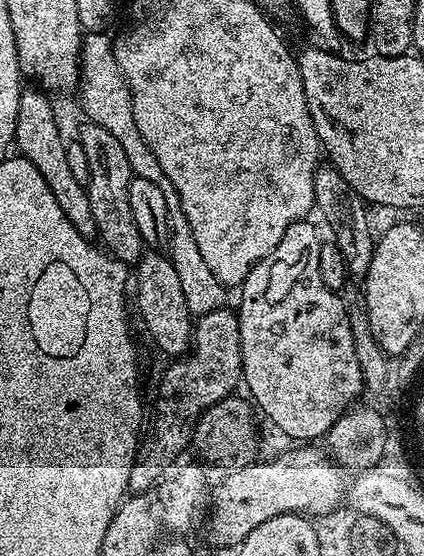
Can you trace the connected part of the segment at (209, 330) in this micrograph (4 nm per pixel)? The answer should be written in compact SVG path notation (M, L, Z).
M212 309L208 314L197 316L192 330L192 348L183 357L175 358L169 364L172 366L161 375L156 389L156 410L150 413L152 437L145 436L136 447L136 459L128 480L129 494L145 493L155 487L181 460L184 448L189 448L201 415L214 403L237 392L236 384L241 384L244 375L242 339L239 316L229 309Z

